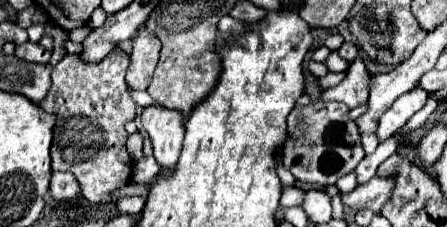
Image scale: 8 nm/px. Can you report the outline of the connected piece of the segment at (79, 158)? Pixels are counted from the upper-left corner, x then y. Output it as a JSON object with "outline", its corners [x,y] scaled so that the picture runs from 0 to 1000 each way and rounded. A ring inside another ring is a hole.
{"outline":[[[255,211],[219,282],[183,282],[174,238],[152,238],[116,300],[116,379],[85,458],[125,511],[112,652],[116,749],[157,758],[179,811],[179,863],[206,899],[246,890],[251,846],[291,802],[295,696],[282,670],[277,546],[304,520],[304,458],[277,352],[286,273],[286,238],[268,211]]]}

